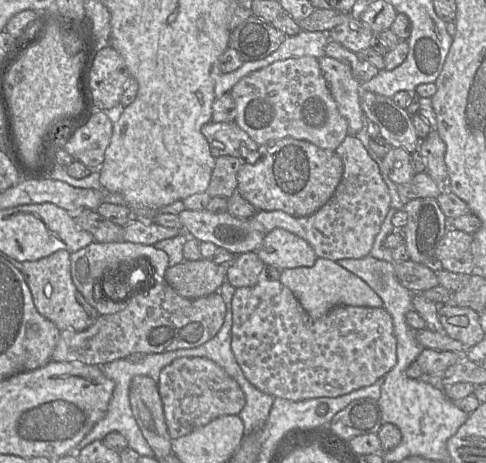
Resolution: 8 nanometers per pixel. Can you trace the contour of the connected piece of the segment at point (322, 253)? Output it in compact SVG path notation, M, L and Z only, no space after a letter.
M347 135L335 152L342 160L343 175L334 194L324 206L305 217L294 217L280 210L257 211L248 219L250 227L264 235L276 228L287 230L307 241L317 257L334 262L370 256L375 238L391 207L388 187L377 163L355 135Z

